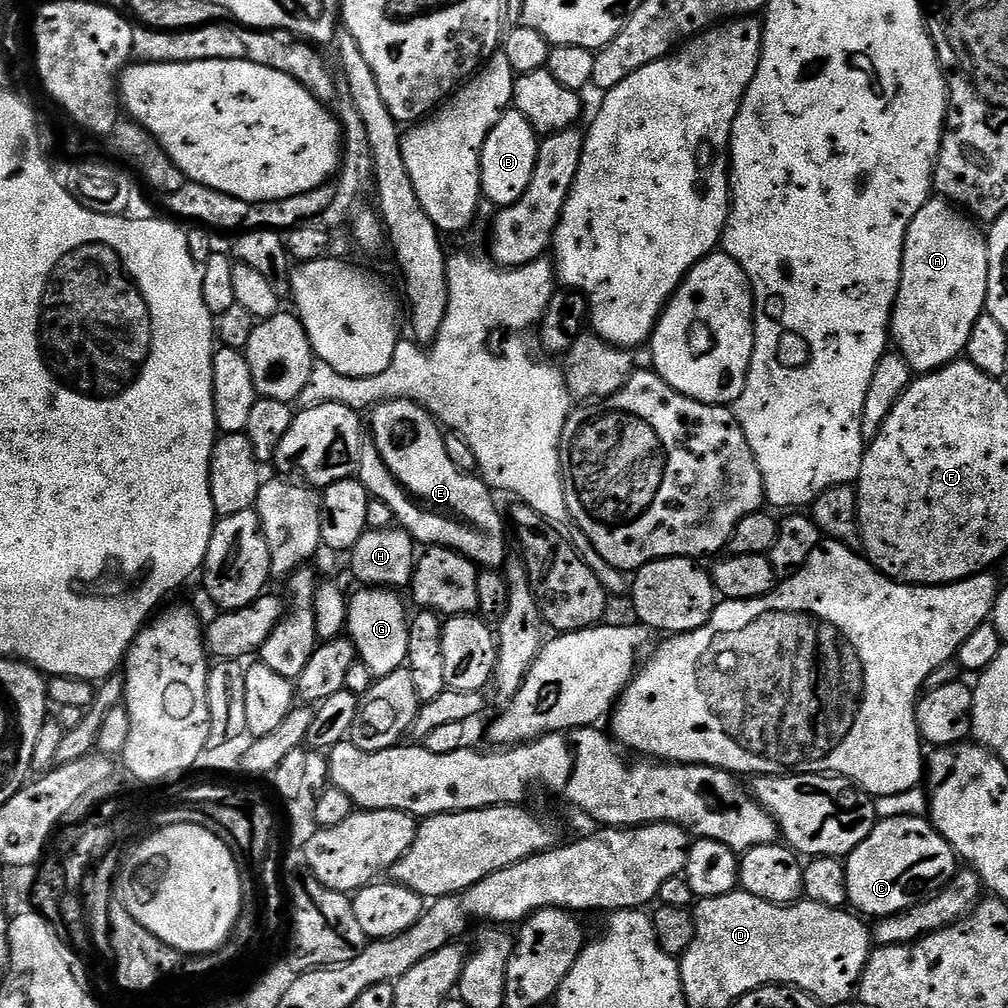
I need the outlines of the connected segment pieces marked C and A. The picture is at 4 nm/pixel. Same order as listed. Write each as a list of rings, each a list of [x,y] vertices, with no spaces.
[[[892,816],[889,820],[881,819],[869,836],[846,858],[848,904],[857,913],[879,918],[905,912],[945,888],[956,875],[958,857],[955,850],[946,842],[946,838],[942,838],[939,830],[921,816]]]
[[[930,198],[922,206],[922,210],[918,210],[918,214],[914,214],[914,218],[906,230],[904,253],[902,254],[902,274],[900,275],[900,285],[896,295],[896,305],[892,307],[890,340],[895,351],[906,358],[906,362],[912,367],[913,373],[937,372],[939,368],[944,368],[953,360],[961,359],[965,355],[970,342],[970,330],[974,330],[974,322],[978,322],[978,318],[985,315],[988,302],[988,237],[983,231],[980,233],[976,227],[978,227],[977,221],[971,215],[965,214],[957,208],[955,204],[943,198]]]

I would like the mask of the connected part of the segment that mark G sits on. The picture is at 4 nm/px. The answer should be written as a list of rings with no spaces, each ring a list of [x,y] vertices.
[[[364,586],[361,592],[351,593],[348,601],[347,635],[356,647],[359,663],[370,666],[373,677],[394,674],[408,663],[408,625],[410,612],[400,601],[401,593],[390,588]]]

